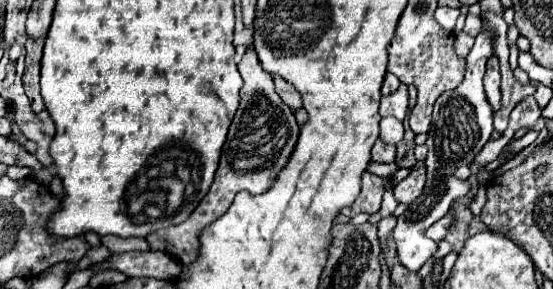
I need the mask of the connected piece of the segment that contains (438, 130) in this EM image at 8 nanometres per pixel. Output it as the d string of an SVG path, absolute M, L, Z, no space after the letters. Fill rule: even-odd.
M481 29L481 33L475 39L473 49L467 55L467 73L463 83L451 91L443 93L433 109L433 121L427 137L427 179L425 179L425 189L417 201L413 201L399 217L397 225L393 229L393 239L397 247L397 257L403 267L409 271L419 271L423 263L437 251L437 243L425 237L425 229L439 221L441 217L447 215L451 205L465 197L471 191L471 183L457 179L455 169L459 165L469 165L477 157L477 153L483 149L483 145L491 139L493 133L493 109L485 97L483 91L483 73L485 73L485 63L493 55L493 35L487 29Z

